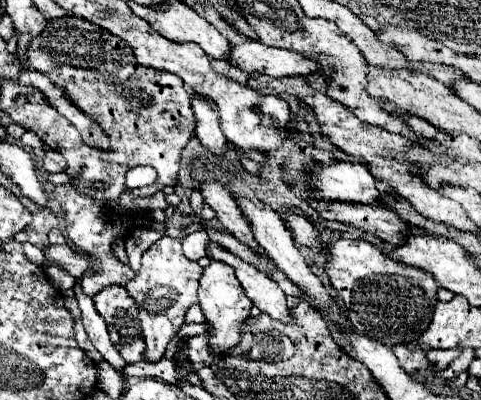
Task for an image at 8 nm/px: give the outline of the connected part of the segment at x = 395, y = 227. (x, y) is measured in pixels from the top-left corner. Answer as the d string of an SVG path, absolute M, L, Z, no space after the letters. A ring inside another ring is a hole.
M317 201L313 209L319 217L327 221L339 221L353 225L367 233L377 235L381 241L391 245L403 243L403 233L411 229L409 223L401 221L391 209L381 205L361 205L361 203L339 203L339 201Z

